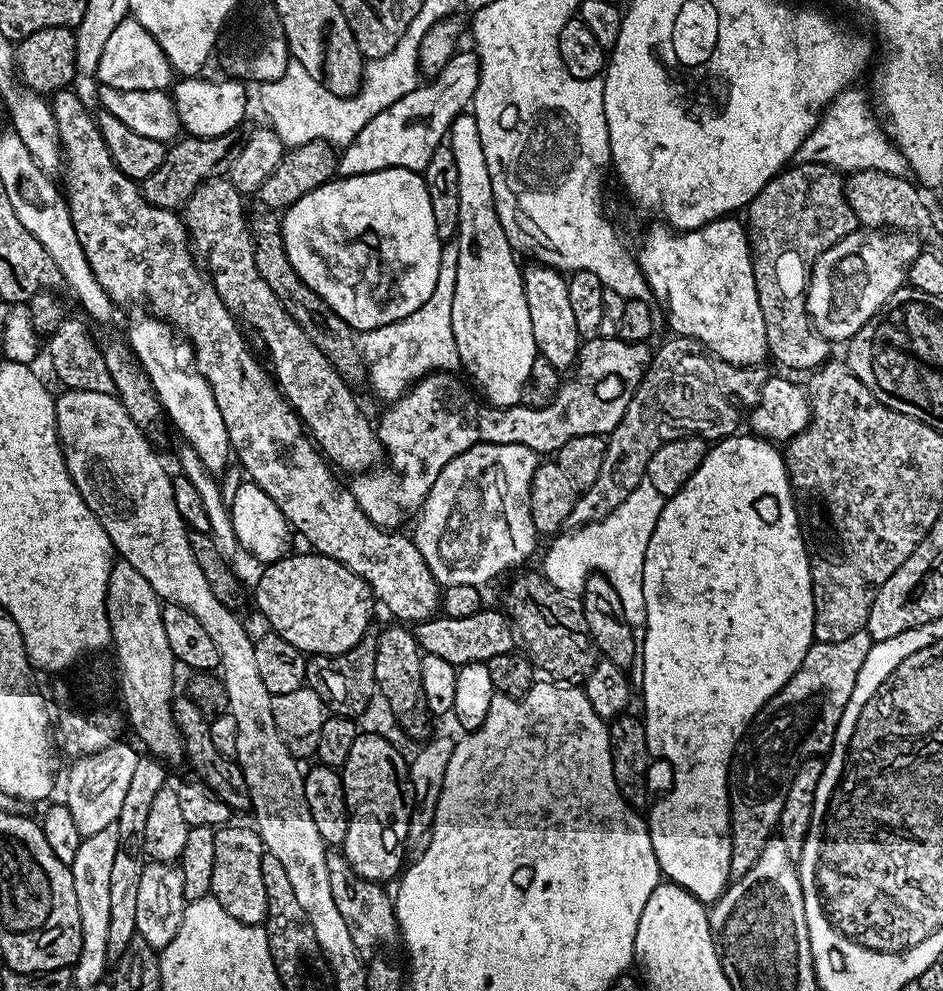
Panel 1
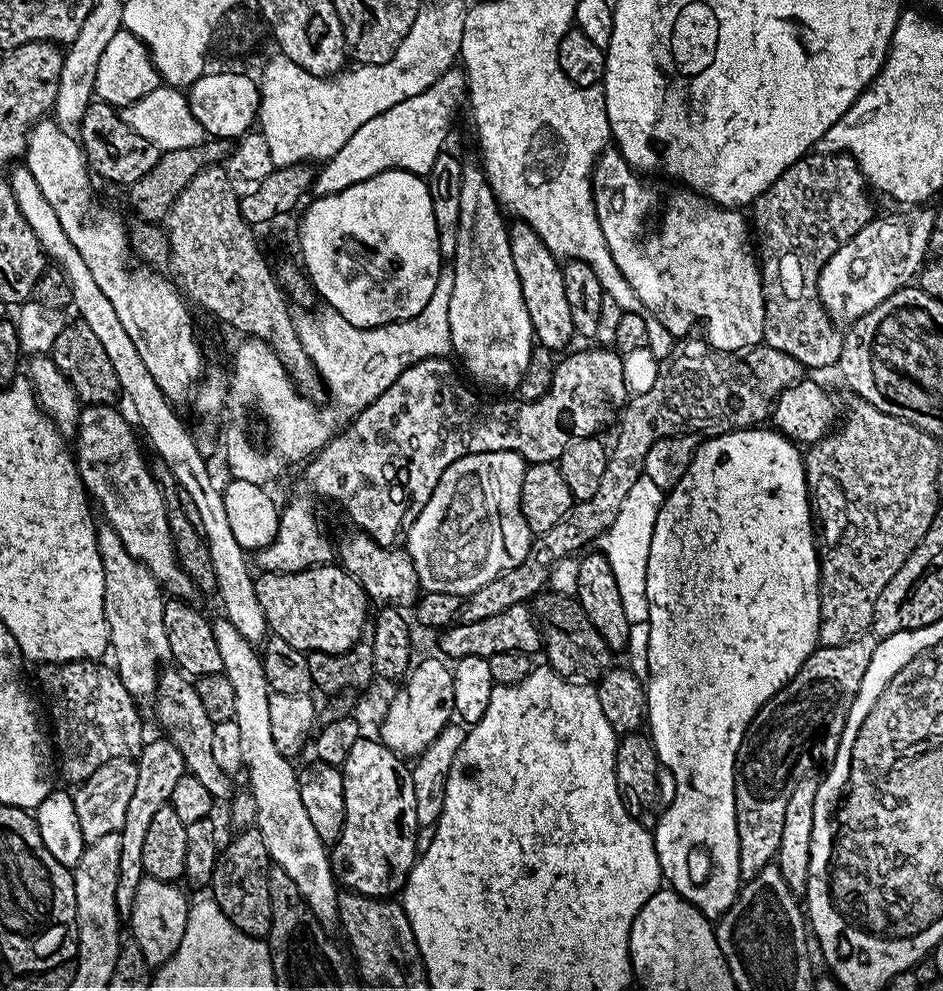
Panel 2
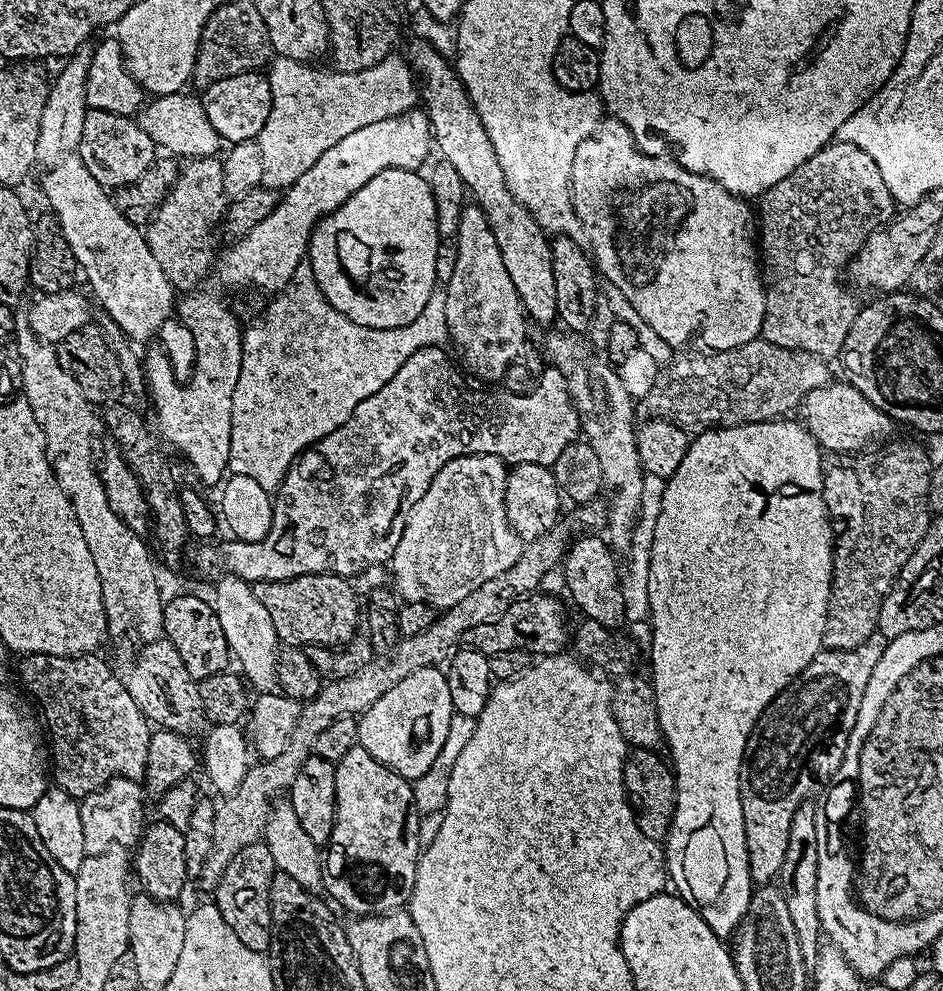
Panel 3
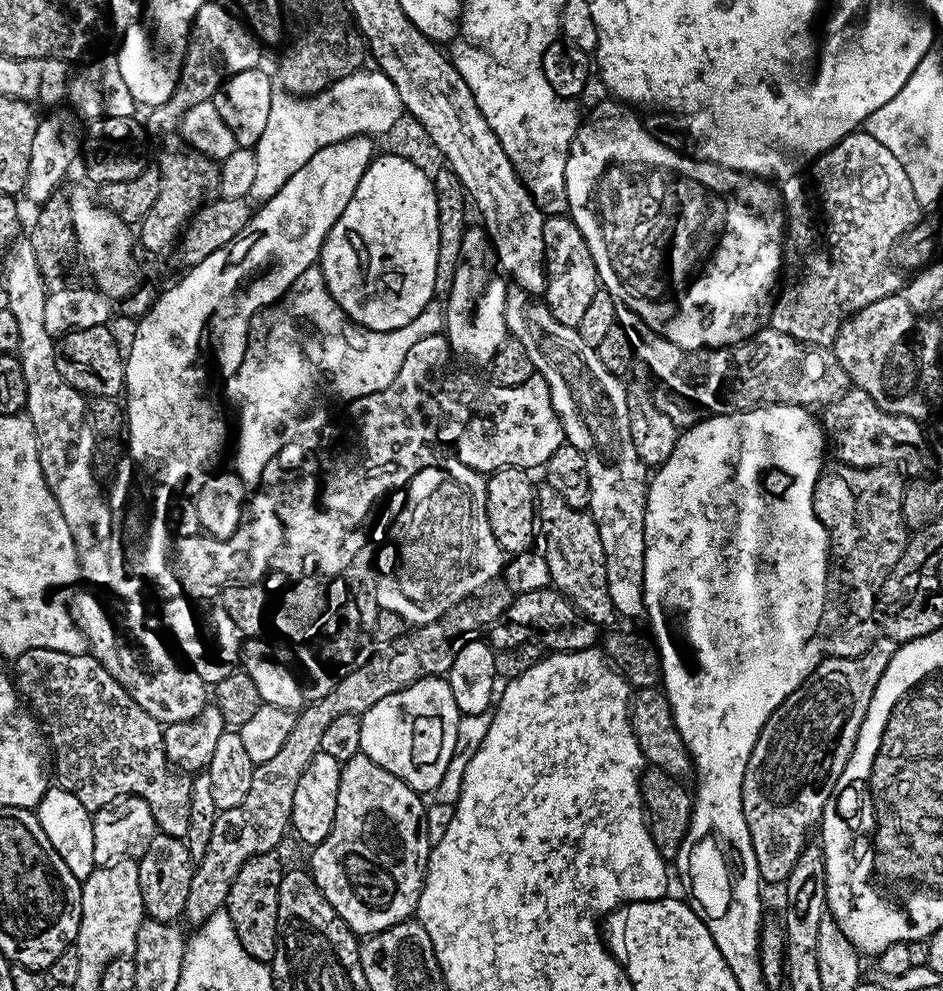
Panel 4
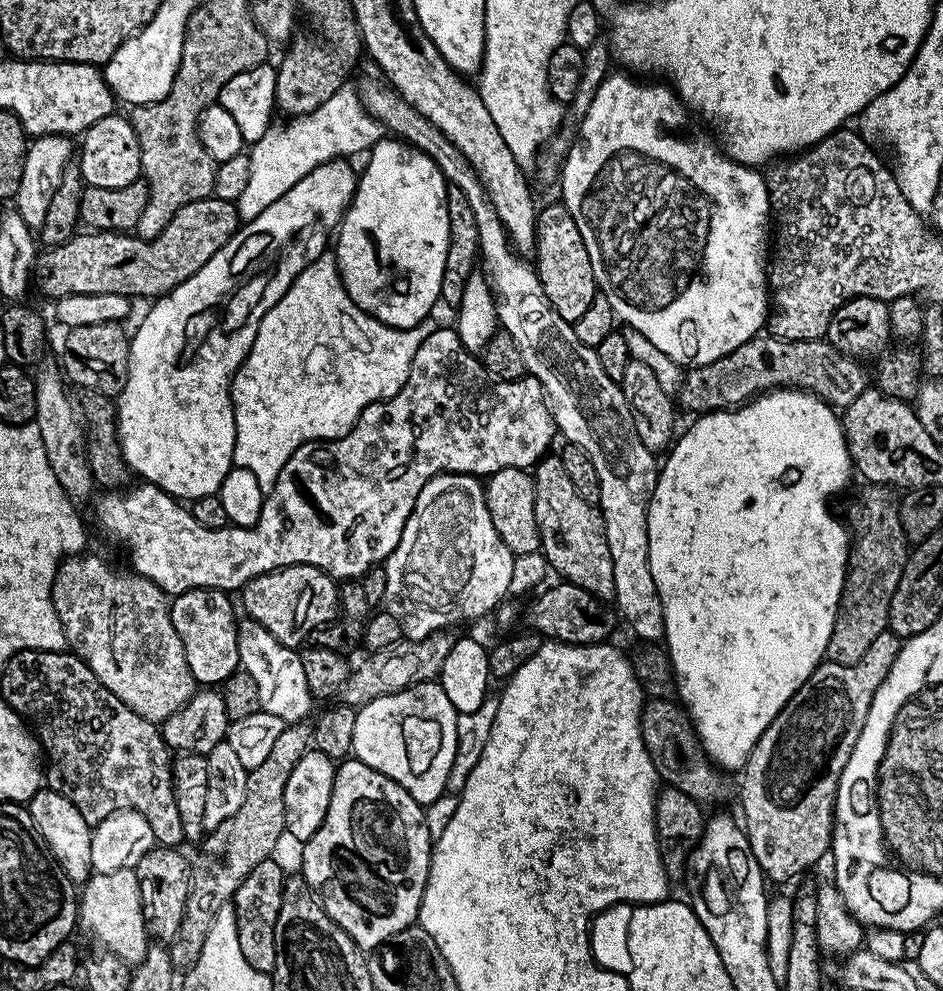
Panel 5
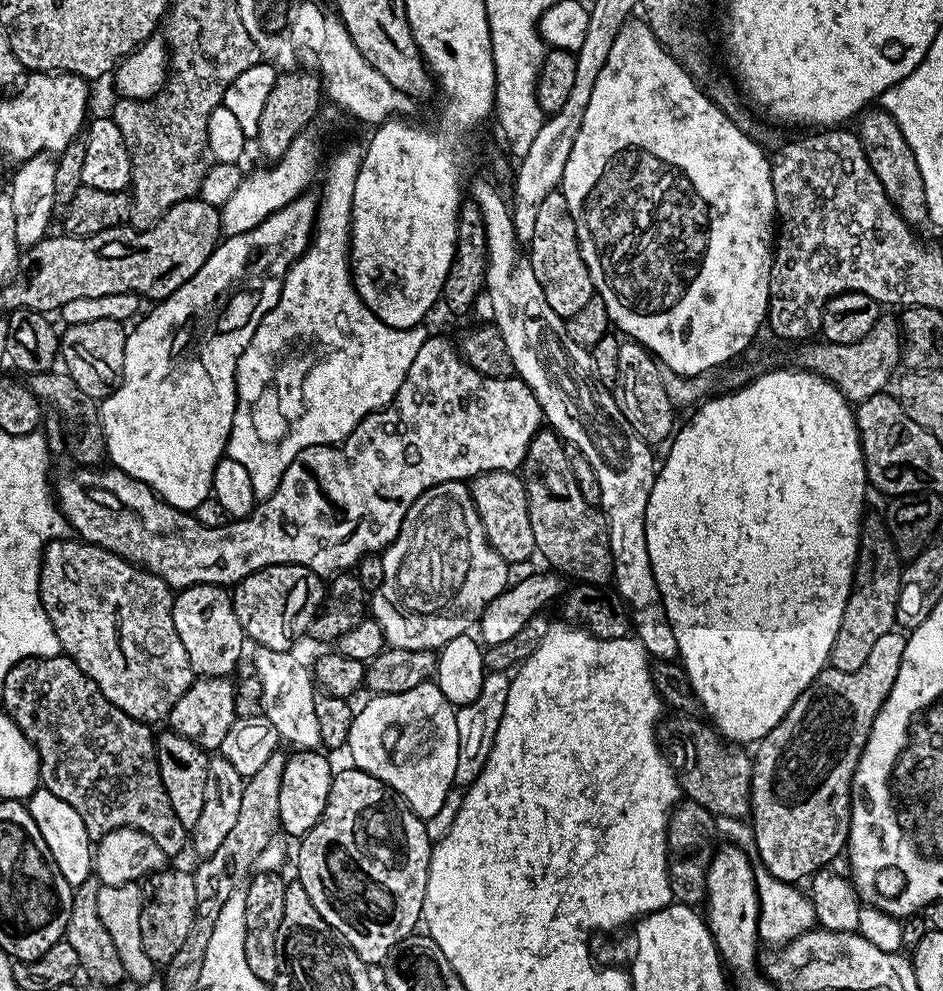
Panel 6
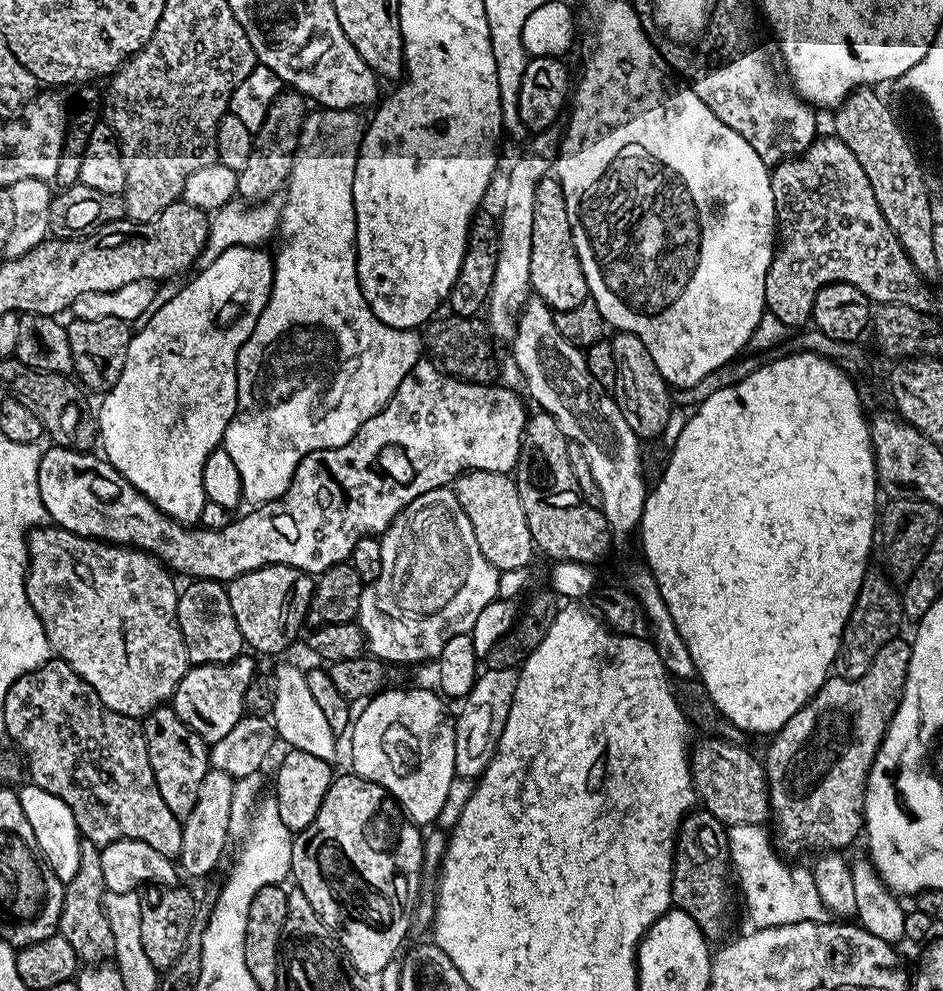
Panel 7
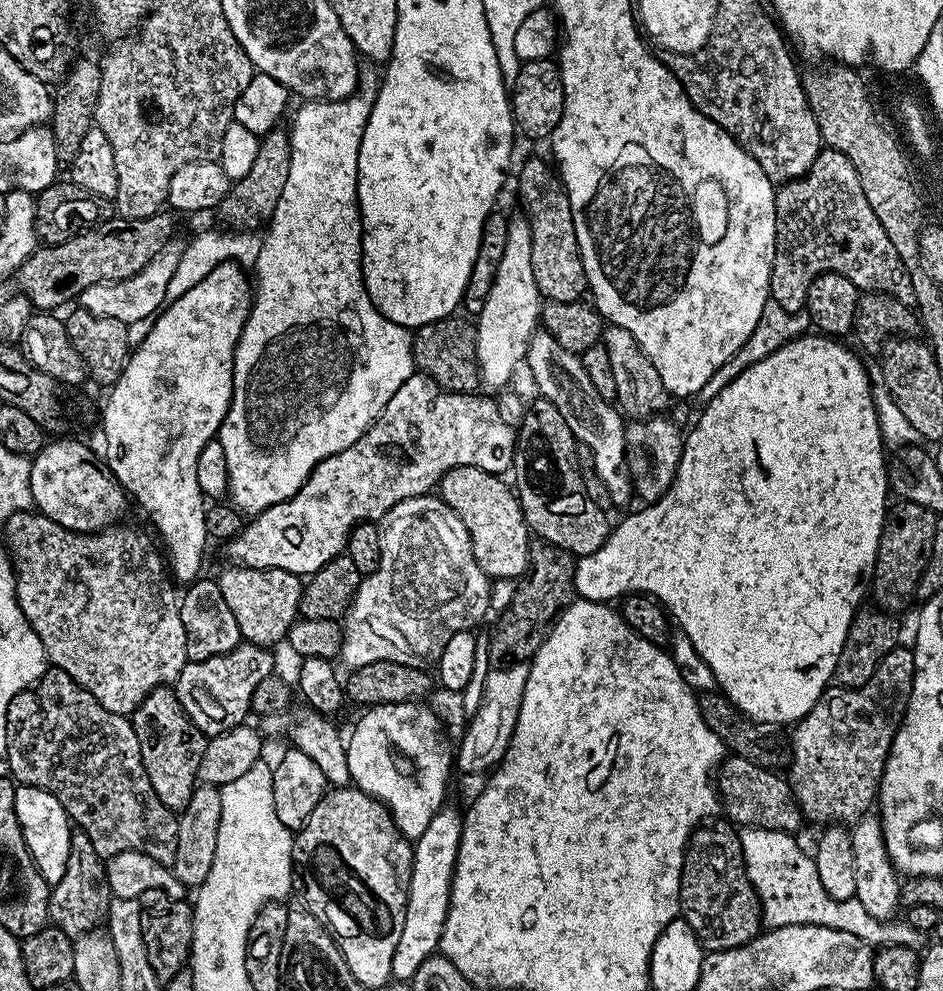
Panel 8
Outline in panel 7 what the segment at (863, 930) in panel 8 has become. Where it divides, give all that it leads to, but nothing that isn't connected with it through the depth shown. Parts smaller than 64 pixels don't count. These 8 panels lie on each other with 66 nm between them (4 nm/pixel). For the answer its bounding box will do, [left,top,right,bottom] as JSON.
[728,824,830,929]

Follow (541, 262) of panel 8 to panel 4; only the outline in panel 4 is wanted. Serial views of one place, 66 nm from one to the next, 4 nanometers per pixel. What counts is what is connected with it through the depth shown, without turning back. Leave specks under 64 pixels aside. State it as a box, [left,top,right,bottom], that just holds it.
[542,214,602,329]

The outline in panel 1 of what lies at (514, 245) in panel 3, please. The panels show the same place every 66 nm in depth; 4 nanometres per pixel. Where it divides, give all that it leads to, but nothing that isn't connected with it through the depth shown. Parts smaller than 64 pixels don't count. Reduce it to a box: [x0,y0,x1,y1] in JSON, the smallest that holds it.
[522,262,582,370]

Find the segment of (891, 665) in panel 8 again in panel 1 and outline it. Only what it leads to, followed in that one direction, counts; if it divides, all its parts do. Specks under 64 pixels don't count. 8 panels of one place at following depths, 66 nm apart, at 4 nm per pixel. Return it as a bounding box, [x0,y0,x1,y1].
[728,630,873,880]

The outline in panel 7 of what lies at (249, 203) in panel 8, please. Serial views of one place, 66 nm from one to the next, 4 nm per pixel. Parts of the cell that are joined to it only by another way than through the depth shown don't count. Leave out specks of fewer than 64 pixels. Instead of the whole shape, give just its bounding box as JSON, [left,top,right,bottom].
[236,91,309,202]

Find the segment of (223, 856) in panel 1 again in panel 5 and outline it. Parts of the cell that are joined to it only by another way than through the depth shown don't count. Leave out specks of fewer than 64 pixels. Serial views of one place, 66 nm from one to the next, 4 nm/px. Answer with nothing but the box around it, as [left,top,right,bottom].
[232,858,286,973]

